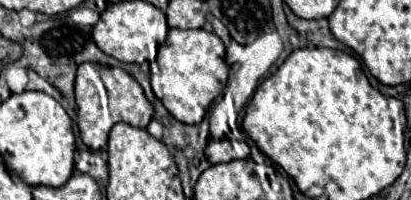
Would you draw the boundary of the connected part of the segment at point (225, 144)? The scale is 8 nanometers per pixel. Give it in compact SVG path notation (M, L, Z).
M210 141L206 147L206 157L210 163L228 163L235 159L246 159L250 155L250 147L243 141Z

